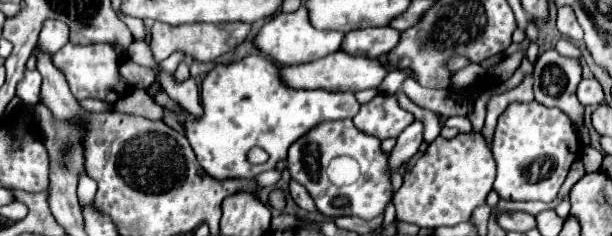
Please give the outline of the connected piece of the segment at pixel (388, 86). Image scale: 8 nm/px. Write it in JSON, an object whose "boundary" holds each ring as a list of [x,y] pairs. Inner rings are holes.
{"boundary":[[[390,69],[388,77],[380,83],[378,93],[382,93],[382,95],[392,95],[394,91],[400,89],[402,81],[408,79],[408,77],[412,77],[412,73],[408,73],[408,71],[400,71],[400,69]]]}

